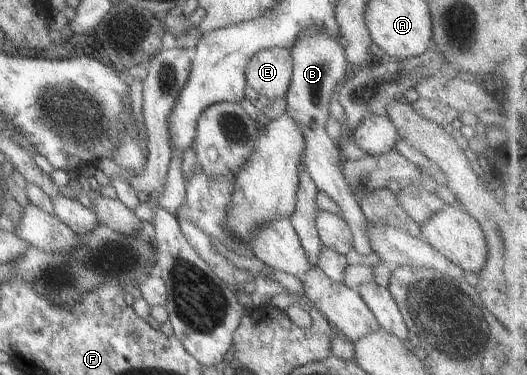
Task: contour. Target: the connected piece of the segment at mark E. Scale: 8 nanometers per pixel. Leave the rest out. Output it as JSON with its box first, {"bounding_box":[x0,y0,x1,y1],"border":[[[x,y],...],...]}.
{"bounding_box":[244,46,292,100],"border":[[[269,46],[256,51],[244,69],[247,88],[275,100],[283,98],[292,74],[290,49]]]}

